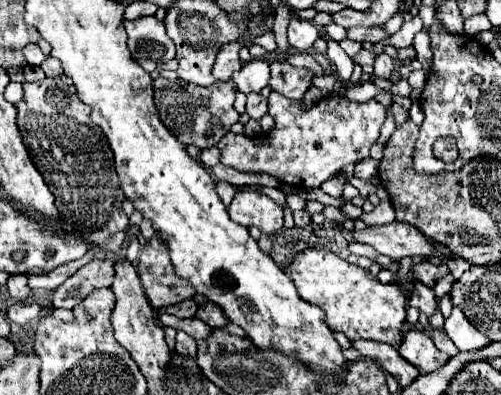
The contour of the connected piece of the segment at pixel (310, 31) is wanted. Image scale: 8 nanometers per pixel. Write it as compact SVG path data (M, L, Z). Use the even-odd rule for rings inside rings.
M294 16L288 24L288 42L298 52L310 52L312 44L316 42L318 36L320 36L318 26L314 26L308 20L302 20L302 18Z

